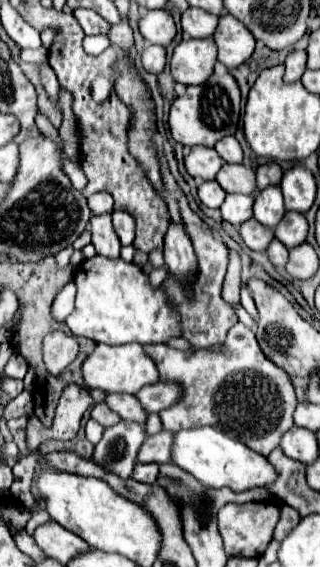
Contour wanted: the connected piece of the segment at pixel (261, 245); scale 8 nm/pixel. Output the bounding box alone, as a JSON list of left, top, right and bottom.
[240,218,274,250]

